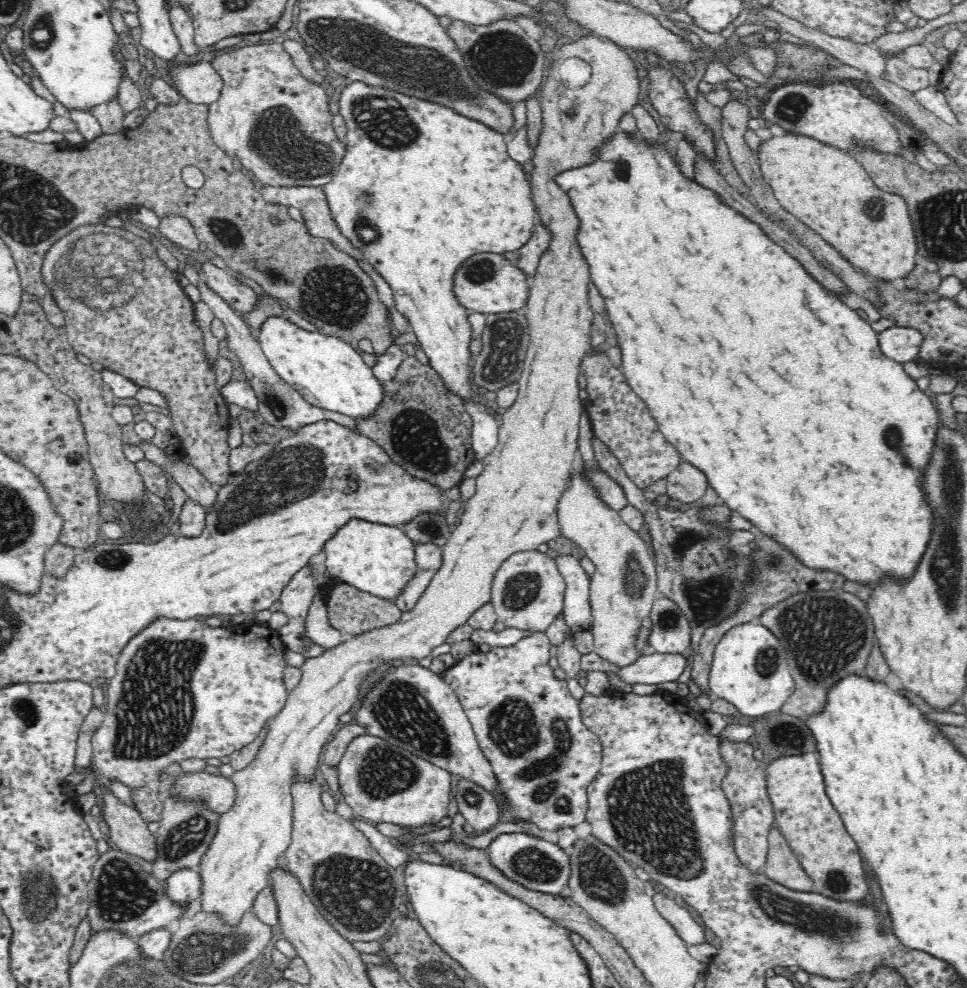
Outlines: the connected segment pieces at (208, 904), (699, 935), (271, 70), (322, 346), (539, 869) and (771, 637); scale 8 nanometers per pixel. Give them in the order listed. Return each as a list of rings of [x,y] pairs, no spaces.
[[[584,34],[582,38],[560,46],[560,58],[578,56],[592,67],[592,80],[585,86],[569,88],[557,80],[556,60],[545,67],[544,86],[540,88],[541,129],[532,157],[532,196],[538,208],[540,224],[550,232],[550,244],[540,254],[535,273],[530,276],[529,297],[522,310],[529,326],[529,347],[524,370],[518,380],[519,393],[516,402],[502,411],[499,423],[498,444],[483,462],[481,474],[475,478],[476,492],[463,503],[456,525],[443,544],[441,567],[433,574],[419,601],[408,610],[401,611],[400,620],[388,626],[345,637],[342,644],[322,651],[315,657],[305,658],[300,670],[302,676],[298,686],[289,692],[282,710],[274,717],[263,736],[256,756],[244,769],[235,771],[231,781],[236,787],[236,802],[218,820],[218,832],[212,840],[208,852],[200,862],[202,875],[202,895],[198,901],[200,910],[207,913],[222,913],[226,923],[235,925],[240,917],[254,906],[256,896],[271,883],[271,874],[279,868],[278,858],[286,853],[292,844],[294,826],[294,782],[314,782],[316,768],[320,765],[320,755],[324,744],[340,725],[340,716],[348,714],[360,700],[368,680],[386,666],[394,662],[413,663],[432,656],[432,650],[442,646],[454,630],[468,624],[477,609],[491,600],[491,584],[499,566],[512,554],[526,550],[537,550],[548,540],[558,538],[562,532],[557,520],[557,506],[560,495],[567,485],[567,478],[574,466],[578,450],[578,423],[585,413],[578,376],[586,354],[592,351],[591,328],[594,310],[588,303],[588,288],[592,284],[590,266],[578,246],[580,218],[572,208],[566,190],[558,188],[556,176],[572,170],[584,168],[600,160],[601,149],[620,129],[620,120],[640,102],[640,76],[632,58],[610,39]]]
[[[655,892],[653,901],[658,912],[678,931],[686,944],[700,945],[705,942],[702,925],[698,924],[690,913],[684,907],[680,907],[674,899],[668,898],[666,894]]]
[[[263,43],[260,45],[250,44],[243,48],[236,49],[233,52],[227,54],[220,54],[210,60],[211,66],[220,74],[223,79],[224,88],[216,100],[209,105],[208,112],[208,125],[210,125],[210,133],[217,143],[217,146],[224,150],[230,157],[237,158],[242,166],[252,174],[254,180],[260,181],[264,185],[272,186],[326,186],[328,182],[332,180],[332,176],[336,170],[338,170],[339,164],[346,155],[347,145],[339,144],[338,136],[336,136],[336,130],[332,126],[332,112],[330,112],[330,95],[328,89],[324,88],[322,82],[314,82],[314,80],[308,80],[306,76],[300,74],[300,70],[296,68],[292,57],[284,49],[283,44],[270,44]]]
[[[270,316],[262,324],[257,340],[276,372],[314,406],[354,420],[372,420],[384,402],[382,381],[361,354],[339,338],[310,332],[286,318]]]
[[[510,832],[496,836],[487,849],[489,864],[495,866],[508,880],[544,894],[560,895],[569,882],[569,856],[554,843],[532,838],[524,832]]]
[[[740,624],[728,631],[714,650],[710,668],[710,691],[732,702],[746,716],[770,716],[780,711],[795,691],[790,678],[787,650],[780,639],[761,624]]]

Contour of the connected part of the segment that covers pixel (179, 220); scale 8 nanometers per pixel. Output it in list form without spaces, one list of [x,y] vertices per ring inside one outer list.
[[[168,213],[160,218],[158,230],[162,236],[177,246],[189,250],[199,250],[200,239],[196,236],[194,225],[186,215]]]

